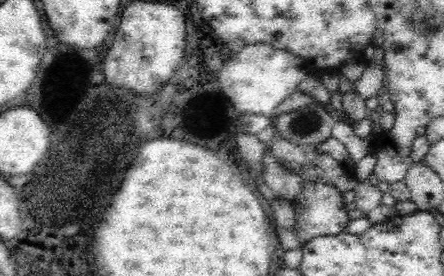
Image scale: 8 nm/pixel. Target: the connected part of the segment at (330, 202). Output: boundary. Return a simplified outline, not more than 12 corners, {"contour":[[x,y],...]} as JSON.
{"contour":[[307,180],[292,204],[301,247],[349,225],[345,199]]}

